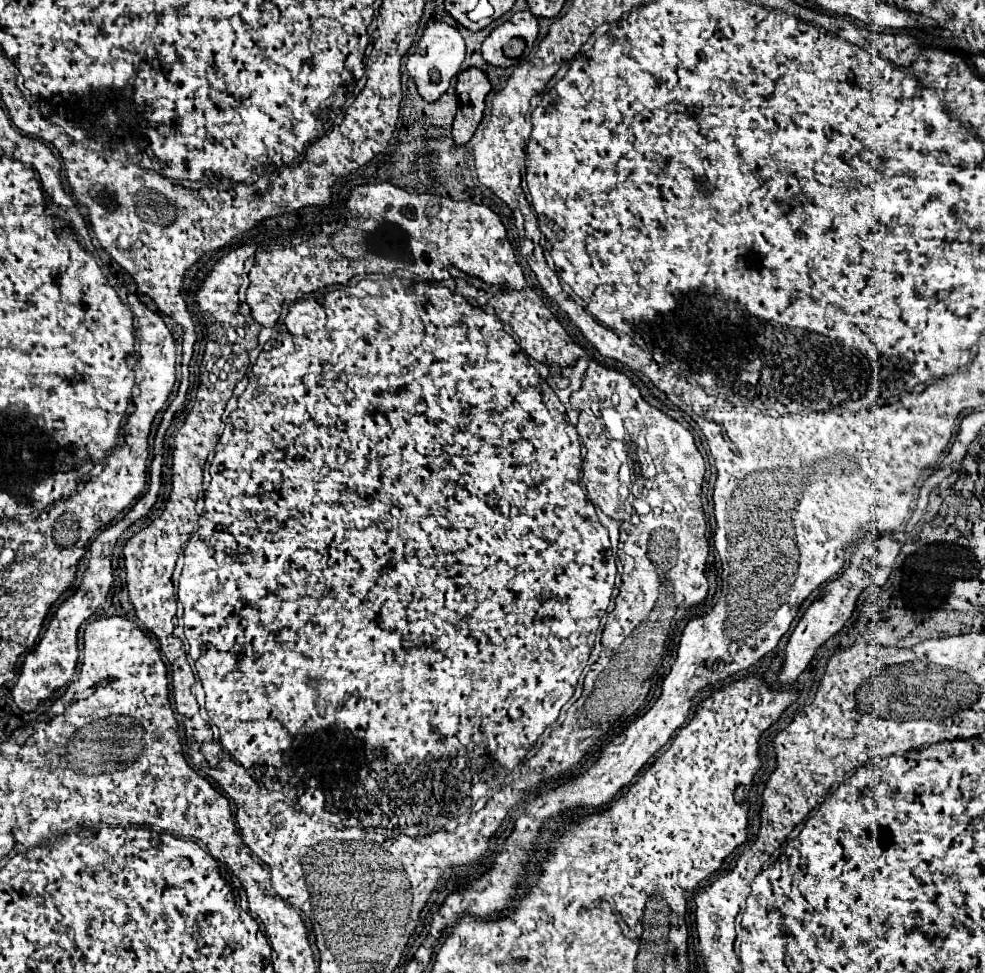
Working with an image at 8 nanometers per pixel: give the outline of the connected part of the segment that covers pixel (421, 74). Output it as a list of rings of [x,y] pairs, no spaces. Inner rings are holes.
[[[435,21],[435,23],[429,23],[427,29],[423,31],[421,41],[417,43],[417,53],[407,57],[407,71],[409,71],[411,79],[415,81],[419,95],[425,101],[433,103],[449,89],[449,83],[461,71],[463,61],[465,61],[465,41],[463,41],[459,29],[451,27],[447,23]]]

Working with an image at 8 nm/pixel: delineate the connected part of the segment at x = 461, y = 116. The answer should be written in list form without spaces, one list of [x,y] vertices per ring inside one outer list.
[[[467,69],[457,77],[459,109],[453,121],[453,145],[465,145],[473,137],[483,117],[485,97],[489,91],[491,83],[479,69]]]

